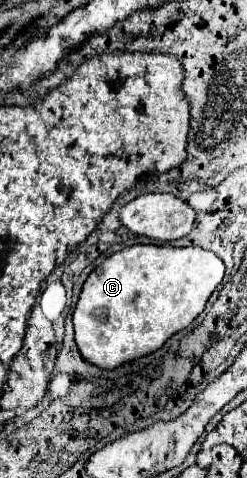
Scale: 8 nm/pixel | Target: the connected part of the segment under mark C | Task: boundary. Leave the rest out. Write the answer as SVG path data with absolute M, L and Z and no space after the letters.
M135 244L111 254L103 264L99 264L85 280L79 294L77 308L73 312L75 324L75 344L79 354L105 370L115 370L135 358L147 356L159 350L173 334L185 330L205 308L209 296L223 280L225 264L213 252L203 248L173 248L173 246L153 246Z

